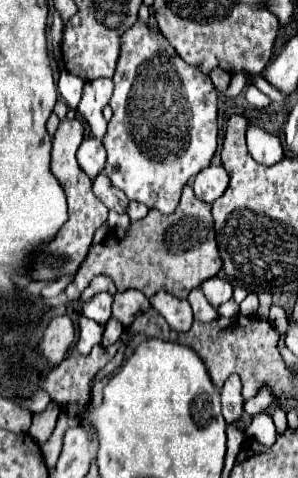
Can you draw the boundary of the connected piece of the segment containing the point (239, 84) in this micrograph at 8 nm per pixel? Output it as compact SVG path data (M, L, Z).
M236 72L236 74L232 74L232 82L230 82L230 88L224 92L224 96L230 96L230 98L234 98L234 96L238 96L244 88L246 88L246 84L248 84L248 72Z

